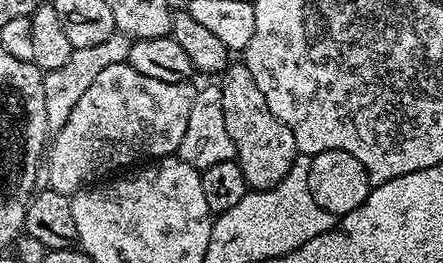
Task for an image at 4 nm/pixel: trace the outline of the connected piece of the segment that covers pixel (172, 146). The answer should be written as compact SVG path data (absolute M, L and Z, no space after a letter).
M127 62L102 70L74 105L66 125L55 132L47 148L48 187L71 196L81 190L82 185L95 184L116 173L111 171L119 167L131 168L135 159L155 161L175 156L182 145L190 109L194 105L197 88L192 86L191 82L171 83L142 77L142 73Z

